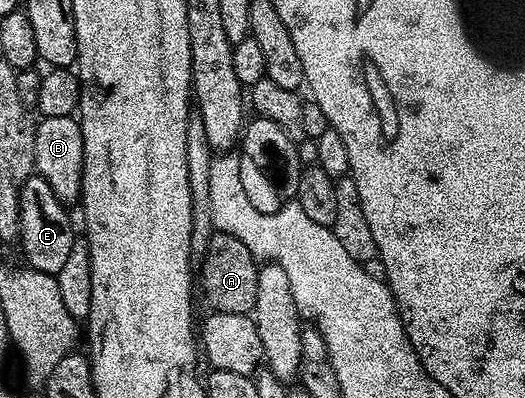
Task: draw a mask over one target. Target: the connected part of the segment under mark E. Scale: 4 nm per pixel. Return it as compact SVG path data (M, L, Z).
M38 175L30 176L20 188L20 236L18 246L24 252L27 268L55 275L62 271L70 247L78 239L78 233L72 230L72 221L68 218L65 202L60 201L50 191L50 183Z

